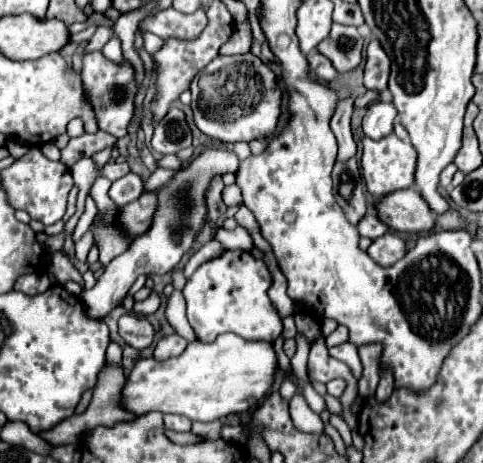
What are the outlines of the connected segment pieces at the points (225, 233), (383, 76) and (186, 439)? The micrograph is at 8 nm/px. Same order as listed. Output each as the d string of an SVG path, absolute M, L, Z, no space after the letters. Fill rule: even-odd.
M235 228L235 230L219 230L217 240L227 248L227 250L251 250L253 248L253 238L247 232L247 228Z
M373 38L367 46L367 62L365 62L365 88L383 92L387 88L389 78L389 56L381 48L379 40Z
M167 430L167 436L169 436L173 442L179 442L179 444L195 444L195 442L203 442L203 436L197 436L197 434L193 434L193 432L177 434L177 432L169 432L169 430Z

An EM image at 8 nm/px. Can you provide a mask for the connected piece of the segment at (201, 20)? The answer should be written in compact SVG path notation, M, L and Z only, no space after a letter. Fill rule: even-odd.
M173 8L159 12L153 18L147 18L139 24L143 30L153 32L155 36L169 40L169 38L179 38L179 40L195 40L203 28L207 26L207 14L205 10L195 10L193 14L181 14Z

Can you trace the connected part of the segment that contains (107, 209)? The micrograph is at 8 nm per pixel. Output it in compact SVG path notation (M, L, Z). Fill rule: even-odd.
M97 178L91 188L91 196L95 198L99 208L99 214L93 224L95 224L95 244L99 246L99 262L103 266L107 266L115 256L119 256L123 248L127 248L127 244L131 242L131 238L121 236L121 232L113 228L113 216L117 214L117 206L107 194L109 188L111 180L107 178Z

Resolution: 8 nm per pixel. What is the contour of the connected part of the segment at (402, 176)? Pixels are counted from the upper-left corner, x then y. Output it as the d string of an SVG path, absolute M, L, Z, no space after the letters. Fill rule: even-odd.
M389 134L381 140L371 140L371 138L363 138L363 156L361 156L361 170L363 170L363 178L367 184L367 190L371 192L371 196L375 200L381 200L381 196L393 192L393 190L401 190L401 188L409 188L413 184L413 172L415 172L415 148L409 142L399 140L395 134Z

